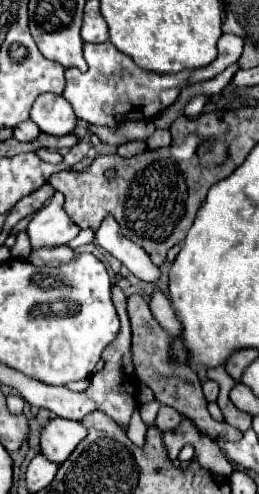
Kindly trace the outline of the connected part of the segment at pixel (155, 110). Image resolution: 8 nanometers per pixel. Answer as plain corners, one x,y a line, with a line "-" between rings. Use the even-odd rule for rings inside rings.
223,33
219,39
219,57
203,67
203,69
191,69
187,73
177,73
175,77
157,77
157,73
143,73
129,57
123,57
115,49
115,45
107,43
85,43
83,45
83,55
89,65
85,73
79,69
65,69
65,91
63,97
71,103
75,115
91,125
101,125
109,129
117,129
121,123
127,121
151,121
159,113
163,113
167,107
171,107
177,99
179,93
185,85
193,85
199,81
213,79
221,71
225,71
231,63
239,61
243,53
243,37
233,35
233,33

